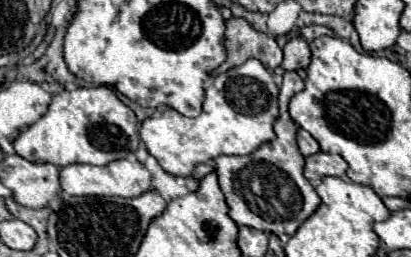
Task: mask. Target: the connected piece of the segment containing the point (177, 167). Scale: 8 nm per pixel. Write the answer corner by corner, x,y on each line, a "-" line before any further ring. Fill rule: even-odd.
247,59
243,65
213,77
205,85
201,115
185,117
175,109
165,109
145,119
139,135
147,151
167,173
189,177
199,163
207,163
219,155
249,155
259,145
273,141
273,125
279,117
277,93
273,73
265,69
259,59

